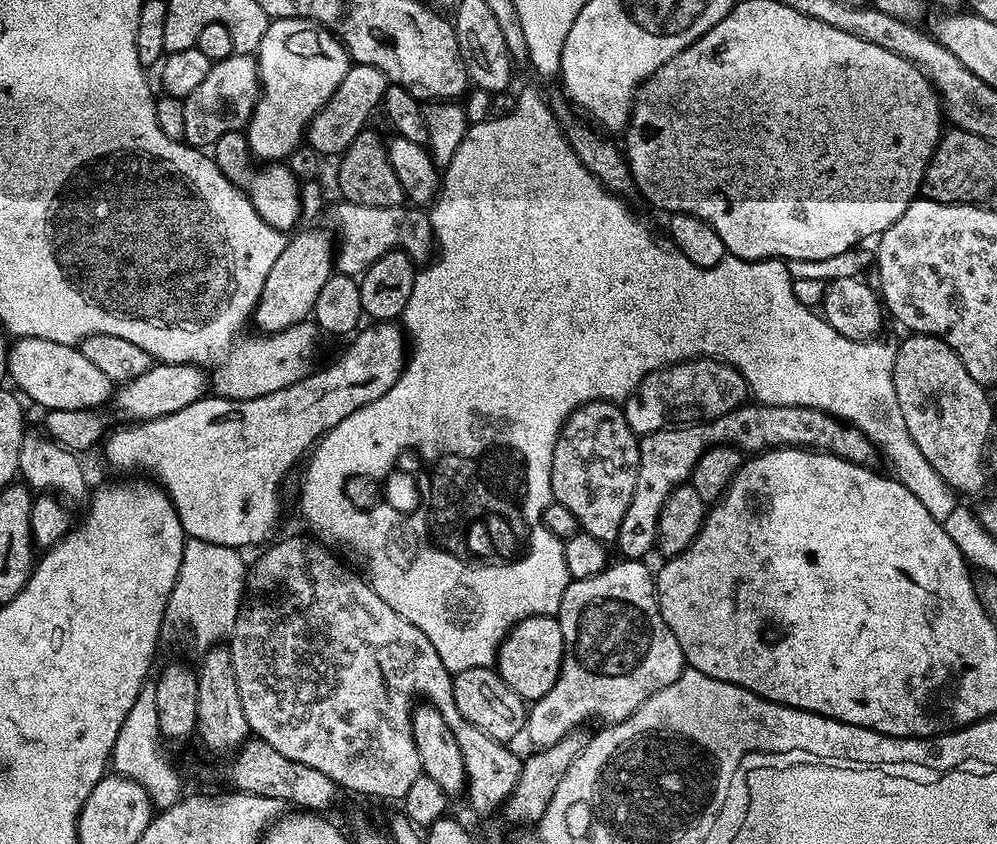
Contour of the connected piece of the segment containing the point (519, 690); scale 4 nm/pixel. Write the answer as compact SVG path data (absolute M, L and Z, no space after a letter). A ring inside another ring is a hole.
M527 616L519 620L508 632L508 637L496 649L495 669L500 677L525 702L542 699L550 686L558 682L558 674L562 666L562 626L556 616Z

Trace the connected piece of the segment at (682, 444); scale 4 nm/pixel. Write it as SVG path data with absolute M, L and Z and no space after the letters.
M697 422L660 428L648 436L639 437L640 465L638 466L638 482L634 485L634 498L630 498L630 506L626 510L626 518L622 518L622 526L618 526L618 538L614 541L615 547L620 547L620 556L626 560L644 560L647 552L653 551L656 543L656 523L660 517L662 506L666 498L680 484L691 477L694 462L714 444L732 445L732 436L720 436L714 431L714 423Z

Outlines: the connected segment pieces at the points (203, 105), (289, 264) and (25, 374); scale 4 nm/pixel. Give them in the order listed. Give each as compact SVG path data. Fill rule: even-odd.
M235 53L230 58L215 61L206 79L194 90L193 94L186 96L183 114L185 115L184 140L194 148L205 149L215 145L222 134L241 131L246 125L252 111L256 108L259 96L259 65L257 59L247 53Z
M322 230L299 232L289 237L286 249L278 254L253 312L253 325L256 324L259 327L257 329L265 335L284 332L292 325L303 323L313 313L322 286L334 274L333 237L331 240L329 234Z
M44 338L13 339L8 349L9 373L16 372L16 384L36 404L45 404L45 409L65 408L78 410L79 408L99 409L99 404L109 403L114 392L111 380L102 374L88 361L86 354L80 352L79 347L50 342Z

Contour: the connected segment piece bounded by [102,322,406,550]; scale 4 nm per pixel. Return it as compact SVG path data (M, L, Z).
M372 322L367 326L361 327L347 341L347 343L349 342L348 349L329 368L324 368L321 372L309 371L301 380L294 382L290 386L279 388L270 394L262 394L258 398L250 398L249 400L227 400L225 396L205 394L200 399L183 407L182 410L178 410L177 413L166 414L165 417L146 420L137 423L135 426L124 426L128 428L118 429L112 437L109 435L102 444L104 456L108 459L109 466L116 472L124 472L120 474L143 474L145 477L158 482L160 487L164 489L164 493L172 499L172 505L175 506L178 518L184 527L185 537L193 540L201 540L202 542L210 542L218 546L226 546L230 550L248 548L251 544L261 543L260 545L263 545L265 543L263 540L271 534L272 527L275 526L276 519L280 516L280 483L283 482L284 475L300 459L302 459L301 461L305 459L306 453L319 441L321 436L327 434L331 428L338 426L346 418L350 418L350 414L354 414L362 406L366 406L370 402L382 398L386 394L386 390L390 390L390 386L394 386L398 382L400 375L404 372L406 363L406 333L403 327L396 322Z

